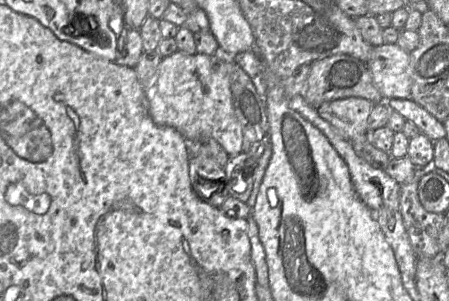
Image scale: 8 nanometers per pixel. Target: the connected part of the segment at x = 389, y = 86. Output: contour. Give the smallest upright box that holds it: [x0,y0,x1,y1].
[366,43,410,102]

